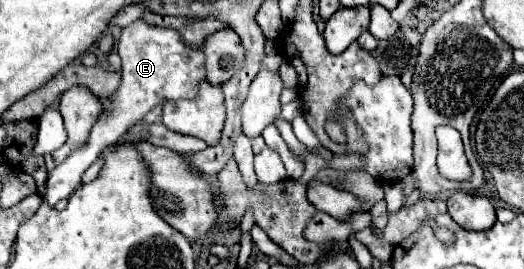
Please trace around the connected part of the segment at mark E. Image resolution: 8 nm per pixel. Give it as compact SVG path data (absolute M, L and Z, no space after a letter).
M137 20L123 28L119 38L119 56L121 56L121 74L123 84L115 98L109 102L109 110L99 116L95 122L89 142L67 156L47 178L47 188L43 192L45 202L55 206L61 198L69 198L71 192L81 184L81 174L99 158L103 148L115 144L127 128L139 122L147 112L151 112L163 100L183 100L195 98L199 84L205 80L205 56L201 50L193 50L173 28L151 26L145 20Z

